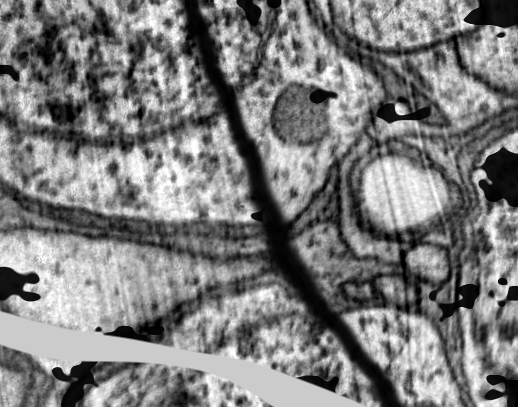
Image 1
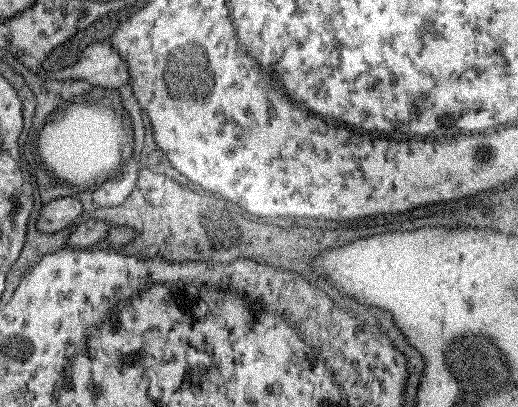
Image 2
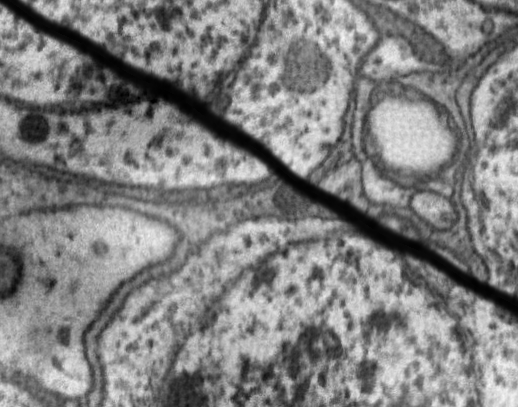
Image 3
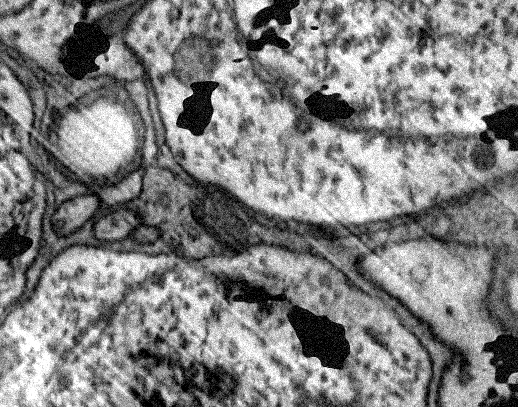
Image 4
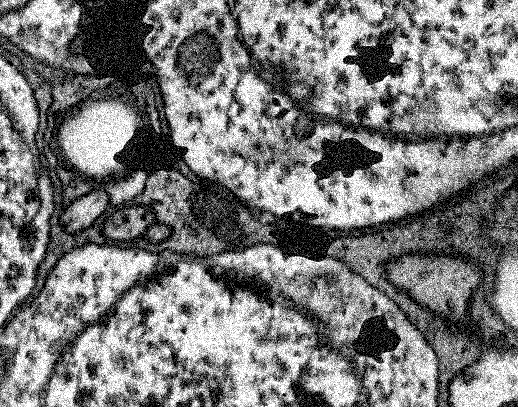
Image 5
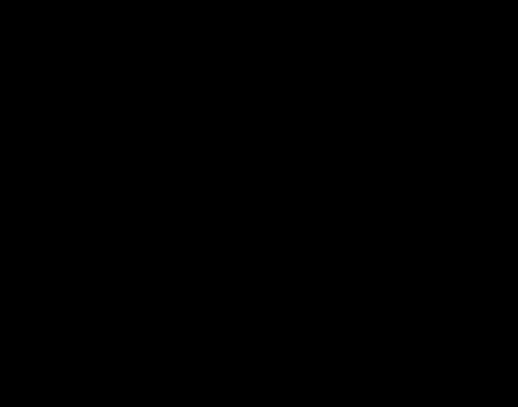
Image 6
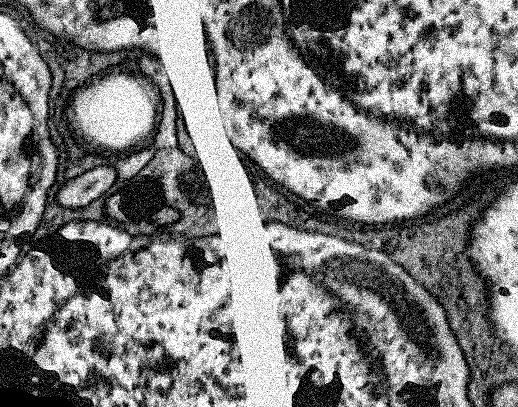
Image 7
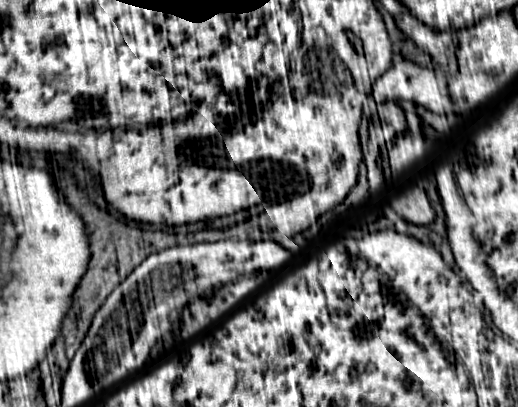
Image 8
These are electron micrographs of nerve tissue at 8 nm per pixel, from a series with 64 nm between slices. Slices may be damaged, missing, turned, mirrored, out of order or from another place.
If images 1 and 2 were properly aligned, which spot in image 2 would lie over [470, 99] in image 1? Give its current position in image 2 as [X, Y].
[22, 39]

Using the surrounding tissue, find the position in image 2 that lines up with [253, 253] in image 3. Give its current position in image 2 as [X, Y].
[268, 287]

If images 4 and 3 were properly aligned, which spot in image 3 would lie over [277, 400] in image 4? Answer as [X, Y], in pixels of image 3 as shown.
[244, 372]

